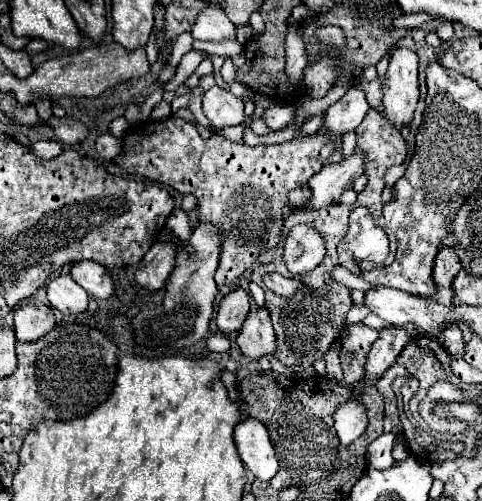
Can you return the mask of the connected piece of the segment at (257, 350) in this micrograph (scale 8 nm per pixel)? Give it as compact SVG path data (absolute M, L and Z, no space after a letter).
M266 308L252 310L238 334L238 346L244 356L260 360L276 352L276 334L272 330L270 314Z

